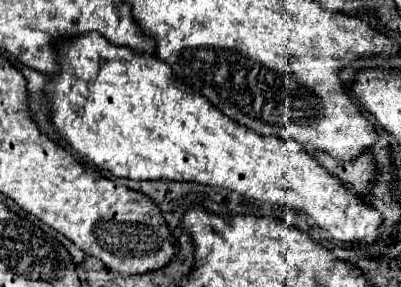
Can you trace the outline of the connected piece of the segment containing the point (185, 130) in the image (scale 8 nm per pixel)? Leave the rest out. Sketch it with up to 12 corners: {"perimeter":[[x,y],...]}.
{"perimeter":[[61,45],[53,125],[115,177],[383,215],[293,139],[253,133],[157,57]]}

